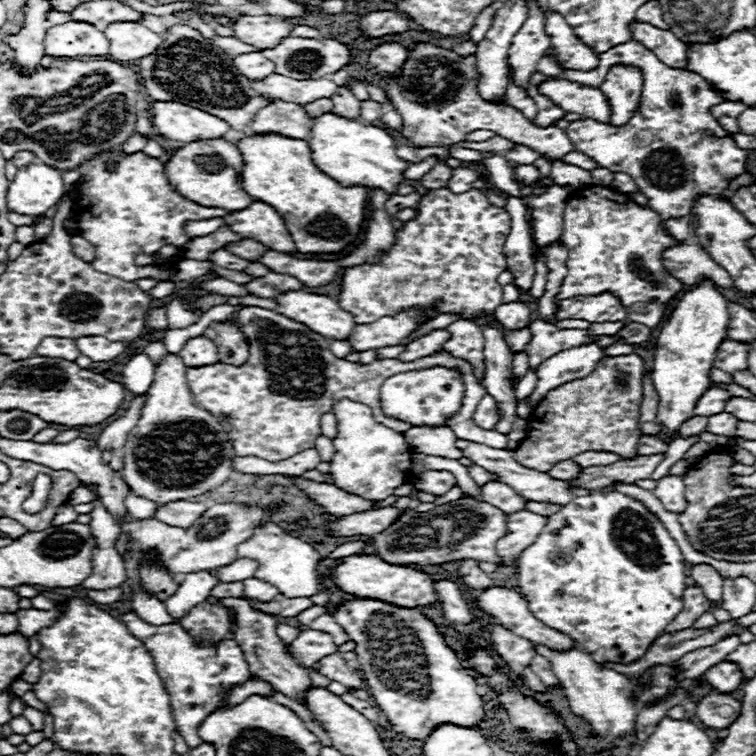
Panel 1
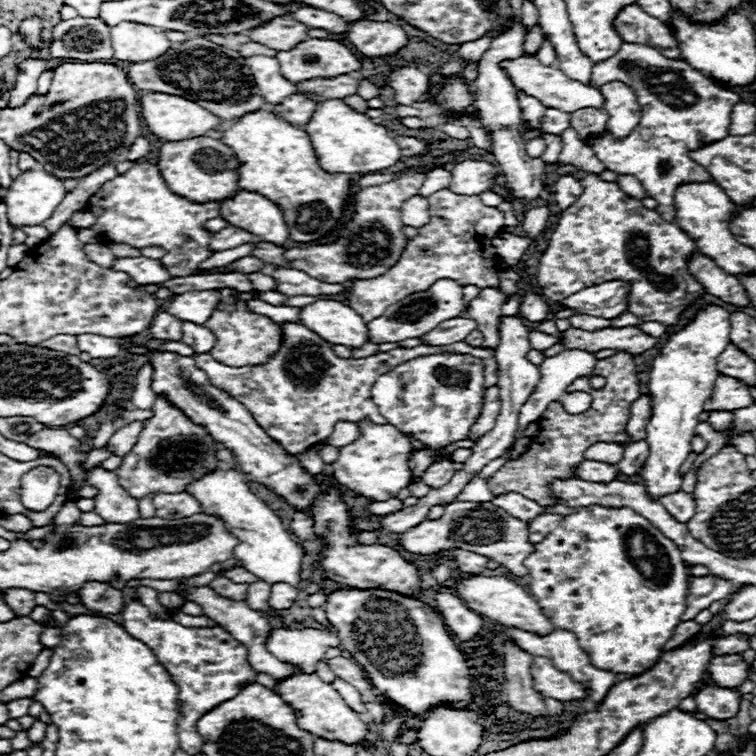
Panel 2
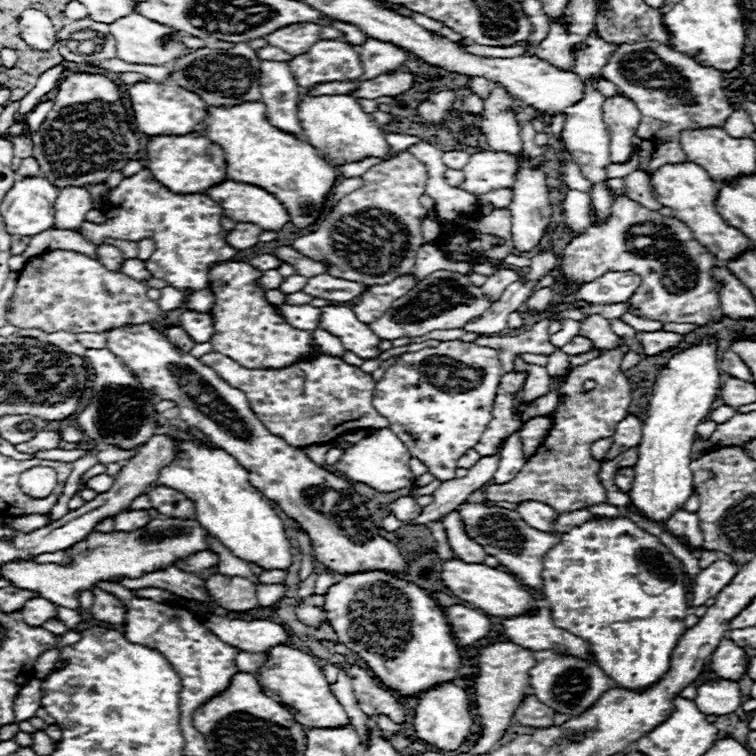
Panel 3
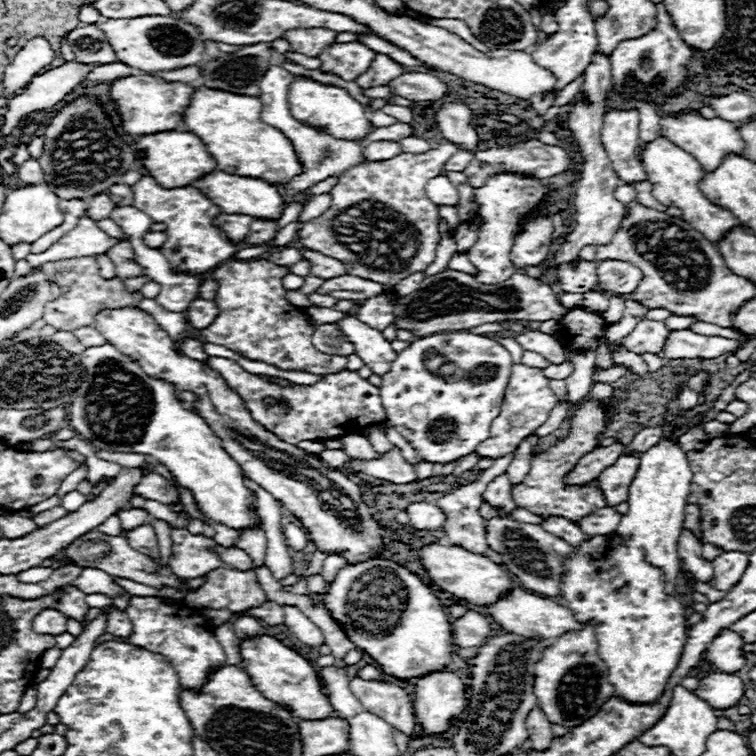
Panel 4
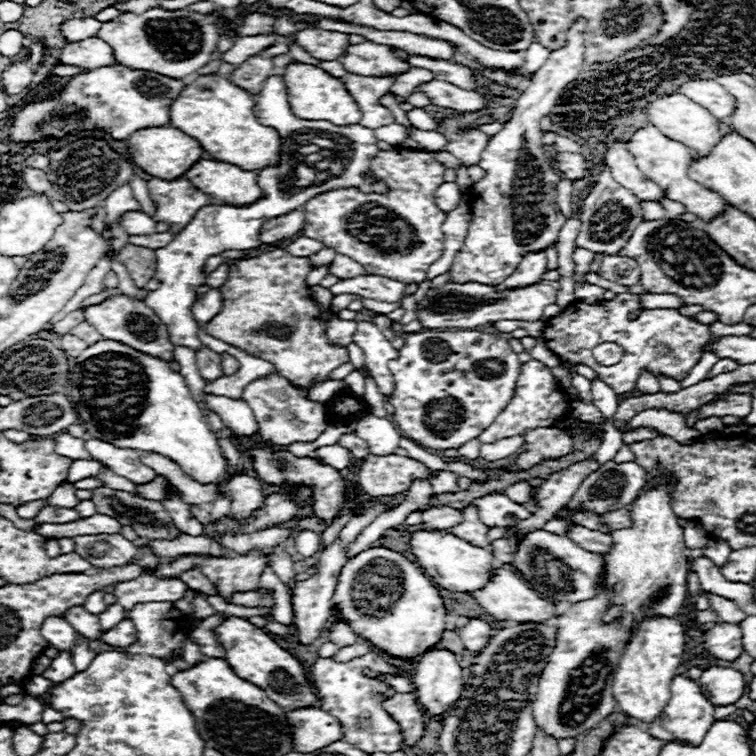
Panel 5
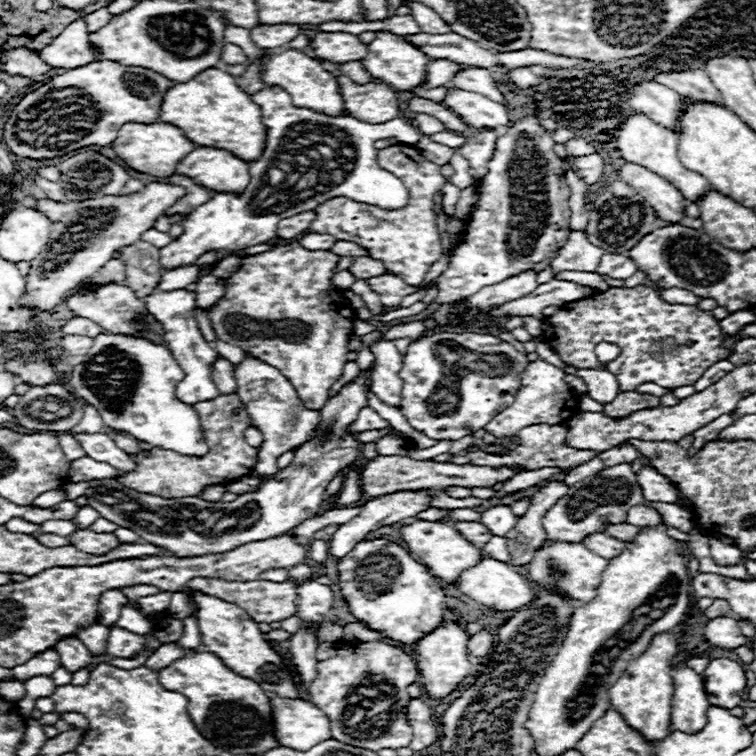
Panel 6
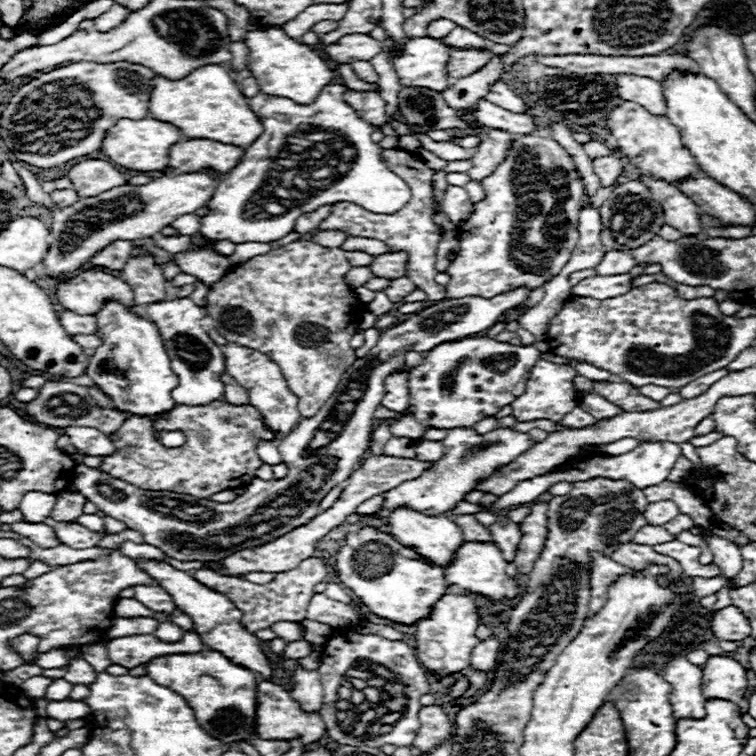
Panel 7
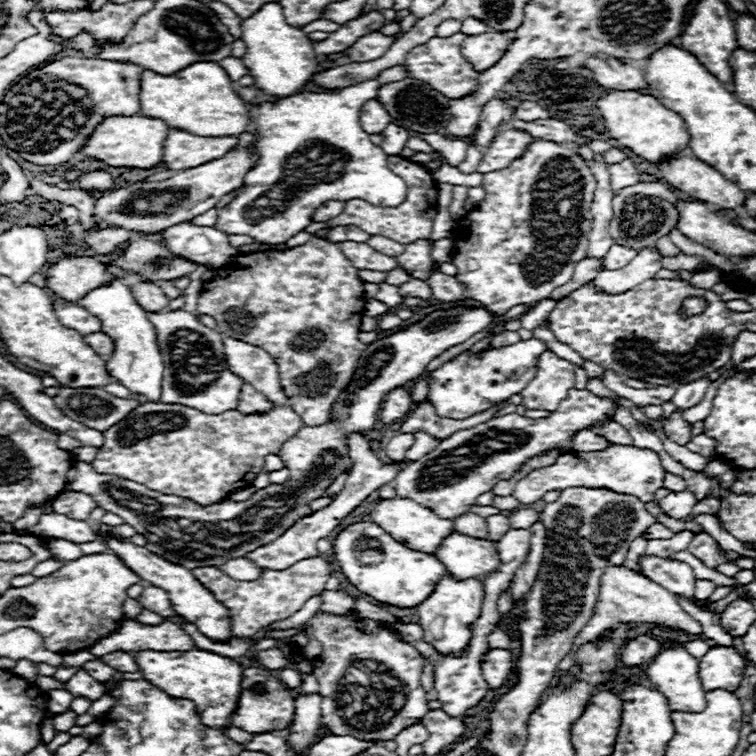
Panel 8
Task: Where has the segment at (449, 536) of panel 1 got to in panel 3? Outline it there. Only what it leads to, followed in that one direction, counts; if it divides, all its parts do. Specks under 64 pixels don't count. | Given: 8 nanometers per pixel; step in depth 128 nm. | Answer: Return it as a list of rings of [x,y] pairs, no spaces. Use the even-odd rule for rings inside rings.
[[[468,504],[460,506],[460,512],[464,514],[464,522],[468,524],[468,534],[476,538],[486,550],[486,554],[496,556],[502,566],[506,566],[516,578],[534,590],[542,590],[542,570],[544,570],[544,556],[546,552],[560,542],[560,536],[540,532],[532,526],[528,526],[518,512],[506,510],[506,508],[486,508],[482,504]]]

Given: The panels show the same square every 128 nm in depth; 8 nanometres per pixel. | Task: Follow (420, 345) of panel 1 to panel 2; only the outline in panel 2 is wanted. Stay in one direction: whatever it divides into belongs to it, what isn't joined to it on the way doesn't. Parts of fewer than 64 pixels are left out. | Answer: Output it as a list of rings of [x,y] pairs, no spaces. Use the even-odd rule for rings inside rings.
[[[454,318],[454,320],[442,322],[436,330],[424,334],[422,338],[426,340],[426,344],[442,346],[442,344],[452,344],[452,342],[464,340],[476,328],[478,328],[476,322],[470,320],[470,318]]]

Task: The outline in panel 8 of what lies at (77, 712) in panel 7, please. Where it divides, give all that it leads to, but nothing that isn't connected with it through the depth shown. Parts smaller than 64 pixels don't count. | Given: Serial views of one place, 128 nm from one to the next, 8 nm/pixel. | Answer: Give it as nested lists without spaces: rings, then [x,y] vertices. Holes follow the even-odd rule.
[[[104,695],[100,700],[96,700],[96,702],[92,702],[92,706],[90,706],[90,710],[88,710],[88,714],[94,714],[94,716],[100,716],[100,714],[104,714],[110,708],[115,706],[117,700],[109,695]],[[68,710],[64,714],[56,714],[52,720],[54,720],[56,730],[60,730],[60,732],[68,732],[72,726],[76,726],[76,714],[72,710]]]

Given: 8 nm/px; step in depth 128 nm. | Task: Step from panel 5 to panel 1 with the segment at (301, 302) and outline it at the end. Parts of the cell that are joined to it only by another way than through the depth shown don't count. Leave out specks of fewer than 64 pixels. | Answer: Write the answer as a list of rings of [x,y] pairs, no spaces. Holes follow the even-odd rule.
[[[230,320],[224,322],[212,322],[204,334],[216,342],[218,348],[218,360],[232,366],[242,366],[248,362],[248,340],[244,332],[240,332]]]

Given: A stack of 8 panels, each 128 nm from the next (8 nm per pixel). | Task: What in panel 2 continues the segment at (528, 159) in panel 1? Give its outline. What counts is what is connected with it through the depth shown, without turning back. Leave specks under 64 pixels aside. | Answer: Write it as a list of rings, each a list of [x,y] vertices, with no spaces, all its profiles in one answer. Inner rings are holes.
[[[532,138],[526,142],[526,150],[528,154],[532,154],[532,158],[540,158],[546,150],[546,142],[542,138]]]

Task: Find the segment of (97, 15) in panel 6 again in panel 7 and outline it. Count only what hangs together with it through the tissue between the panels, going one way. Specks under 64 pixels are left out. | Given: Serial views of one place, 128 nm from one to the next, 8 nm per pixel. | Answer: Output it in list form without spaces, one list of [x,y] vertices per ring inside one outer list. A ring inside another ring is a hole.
[[[114,4],[108,12],[100,14],[94,22],[96,22],[96,30],[100,32],[108,32],[108,30],[114,30],[116,26],[120,26],[128,16],[130,16],[132,10],[120,6],[120,4]]]

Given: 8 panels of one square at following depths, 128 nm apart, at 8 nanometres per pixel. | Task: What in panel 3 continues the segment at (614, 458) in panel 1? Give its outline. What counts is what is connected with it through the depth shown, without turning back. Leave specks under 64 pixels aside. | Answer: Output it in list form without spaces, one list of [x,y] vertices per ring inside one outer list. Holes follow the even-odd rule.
[[[608,438],[596,440],[596,442],[592,444],[592,456],[594,456],[596,460],[602,460],[604,454],[610,450],[610,446],[612,446],[612,442],[608,442]]]

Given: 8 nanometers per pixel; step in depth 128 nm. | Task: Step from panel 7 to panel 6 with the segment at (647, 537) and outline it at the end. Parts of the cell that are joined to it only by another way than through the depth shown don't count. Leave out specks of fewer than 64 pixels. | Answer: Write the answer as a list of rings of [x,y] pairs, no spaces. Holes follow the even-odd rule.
[[[620,524],[620,526],[610,526],[608,532],[610,532],[614,538],[620,538],[622,542],[632,542],[632,540],[636,538],[636,534],[640,532],[640,528],[630,526],[630,524]]]

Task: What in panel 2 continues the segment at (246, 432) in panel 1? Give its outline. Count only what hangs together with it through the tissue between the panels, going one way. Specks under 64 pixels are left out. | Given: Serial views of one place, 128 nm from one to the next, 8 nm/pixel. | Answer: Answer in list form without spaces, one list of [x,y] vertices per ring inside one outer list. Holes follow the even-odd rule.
[[[286,322],[284,326],[284,342],[276,358],[260,366],[244,366],[240,368],[226,366],[216,361],[210,353],[195,355],[196,366],[204,370],[216,386],[228,390],[228,394],[240,398],[246,410],[256,418],[256,422],[266,430],[266,434],[284,446],[290,454],[300,454],[308,446],[324,442],[336,422],[362,422],[370,420],[372,424],[386,424],[388,420],[382,418],[378,408],[372,402],[370,388],[378,380],[380,374],[392,370],[400,362],[436,354],[436,352],[462,352],[462,354],[476,354],[486,364],[486,388],[498,382],[498,362],[496,354],[490,348],[472,350],[470,344],[454,342],[448,346],[428,346],[420,344],[414,348],[396,348],[390,352],[382,352],[370,358],[360,360],[344,360],[338,358],[332,350],[332,344],[322,340],[318,334],[308,330],[302,324]]]

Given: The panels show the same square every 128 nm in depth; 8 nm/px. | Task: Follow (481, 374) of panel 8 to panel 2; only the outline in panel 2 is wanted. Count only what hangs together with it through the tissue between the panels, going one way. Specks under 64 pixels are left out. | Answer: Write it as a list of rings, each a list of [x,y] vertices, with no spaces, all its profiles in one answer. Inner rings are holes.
[[[428,354],[422,358],[414,358],[398,364],[390,372],[382,374],[372,386],[372,402],[376,402],[380,414],[388,420],[388,424],[396,426],[404,436],[416,438],[424,444],[424,450],[440,450],[448,444],[460,442],[468,438],[470,428],[476,424],[482,404],[484,404],[484,362],[470,354]],[[440,458],[440,460],[434,460],[430,464],[430,468],[424,472],[422,480],[428,486],[436,488],[436,486],[444,486],[444,482],[450,482],[452,476],[454,476],[454,472],[456,472],[454,470],[454,462],[450,458]]]

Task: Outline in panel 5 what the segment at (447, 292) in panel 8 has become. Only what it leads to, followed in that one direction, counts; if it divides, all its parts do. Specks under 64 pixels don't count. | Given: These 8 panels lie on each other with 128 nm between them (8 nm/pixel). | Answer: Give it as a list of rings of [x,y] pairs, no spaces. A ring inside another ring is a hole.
[[[394,148],[376,154],[372,172],[390,184],[392,192],[388,196],[362,194],[352,188],[320,194],[320,198],[312,198],[312,202],[304,206],[306,224],[302,234],[322,240],[340,254],[356,258],[368,274],[384,274],[404,284],[422,284],[430,264],[436,262],[444,250],[440,226],[446,220],[446,212],[434,204],[434,192],[444,184],[444,166],[432,152]]]

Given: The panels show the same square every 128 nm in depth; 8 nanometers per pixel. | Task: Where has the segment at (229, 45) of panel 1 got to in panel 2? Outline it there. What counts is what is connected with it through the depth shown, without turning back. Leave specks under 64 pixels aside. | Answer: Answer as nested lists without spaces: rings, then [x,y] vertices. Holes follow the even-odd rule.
[[[248,42],[248,44],[244,44],[244,46],[240,48],[240,54],[242,54],[242,56],[274,56],[276,50],[266,48],[266,46],[262,46],[262,44],[256,44],[256,42]]]

